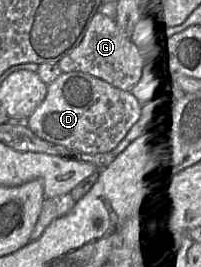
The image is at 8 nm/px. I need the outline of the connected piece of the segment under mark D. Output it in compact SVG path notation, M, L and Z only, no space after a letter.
M84 72L62 73L48 84L41 104L28 117L28 127L38 137L86 154L107 153L124 139L141 114L141 102L130 92L118 89L106 81Z

